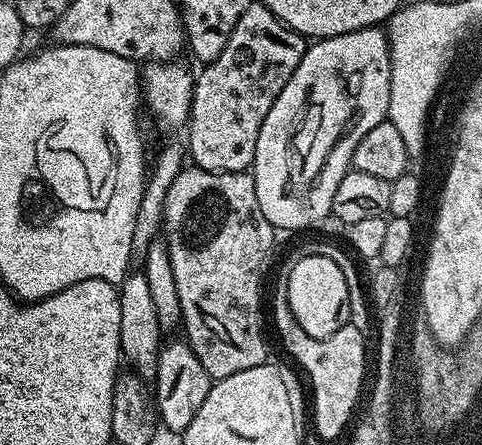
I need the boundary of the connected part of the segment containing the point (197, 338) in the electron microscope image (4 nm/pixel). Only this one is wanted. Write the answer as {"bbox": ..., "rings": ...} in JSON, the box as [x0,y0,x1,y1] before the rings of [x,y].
{"bbox":[162,165,276,381],"rings":[[[190,165],[183,169],[172,181],[172,189],[168,189],[168,197],[162,214],[164,224],[164,238],[168,245],[168,257],[172,261],[172,277],[176,277],[176,293],[180,297],[180,309],[182,310],[181,326],[186,326],[185,342],[200,357],[200,365],[204,365],[211,380],[217,381],[228,377],[232,373],[240,373],[244,369],[258,367],[267,362],[266,339],[262,336],[262,266],[274,247],[274,235],[276,228],[260,213],[260,201],[256,201],[256,185],[253,174],[249,170],[244,171],[205,171],[197,165]]]}

